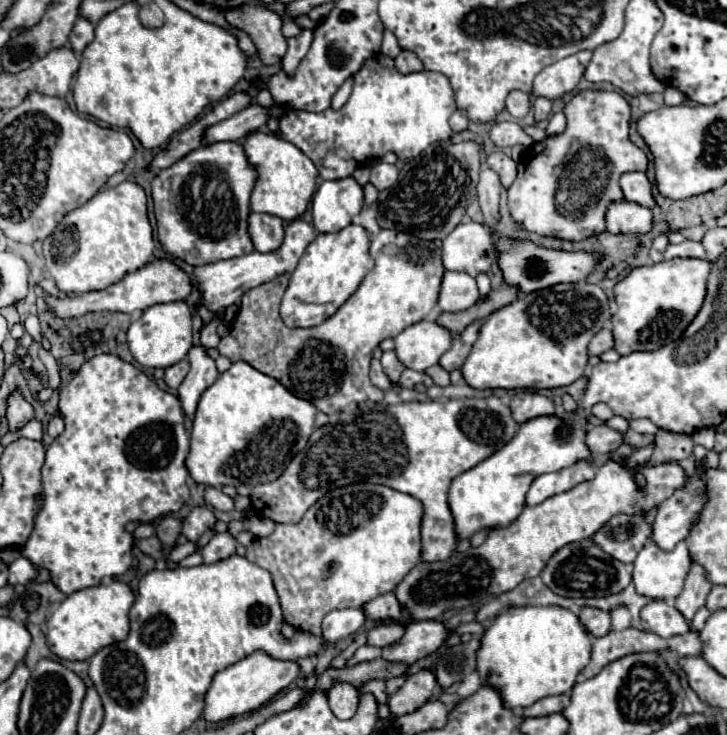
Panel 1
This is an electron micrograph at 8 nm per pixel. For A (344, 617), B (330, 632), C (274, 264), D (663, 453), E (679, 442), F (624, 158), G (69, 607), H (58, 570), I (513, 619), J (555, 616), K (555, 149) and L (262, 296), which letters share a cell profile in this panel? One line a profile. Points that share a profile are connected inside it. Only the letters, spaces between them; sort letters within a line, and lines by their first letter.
A B
C
D E
F K
G
H
I J
L

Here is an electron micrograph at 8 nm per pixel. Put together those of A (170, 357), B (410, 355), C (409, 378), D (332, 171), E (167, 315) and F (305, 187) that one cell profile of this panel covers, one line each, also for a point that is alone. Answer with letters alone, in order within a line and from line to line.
A E
B
C
D
F

